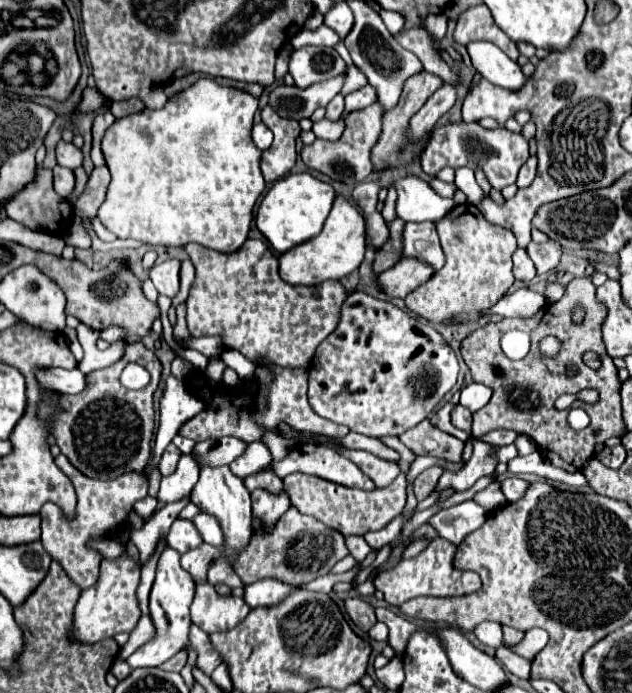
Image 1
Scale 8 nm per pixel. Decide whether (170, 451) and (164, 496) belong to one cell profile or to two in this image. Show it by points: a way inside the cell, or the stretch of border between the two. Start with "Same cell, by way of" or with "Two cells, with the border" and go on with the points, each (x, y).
Two cells, with the border (163, 477), (170, 476), (171, 474), (173, 474), (173, 472), (175, 472), (175, 470), (177, 470), (177, 464), (181, 458), (182, 453)

